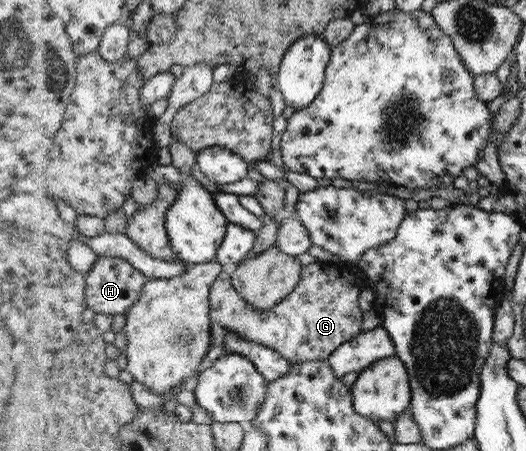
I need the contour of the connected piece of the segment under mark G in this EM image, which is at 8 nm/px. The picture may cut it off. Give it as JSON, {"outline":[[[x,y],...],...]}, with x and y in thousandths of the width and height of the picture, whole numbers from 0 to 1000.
{"outline":[[[605,576],[597,585],[574,592],[568,630],[546,659],[540,659],[530,676],[513,687],[489,685],[471,670],[445,634],[443,610],[426,601],[401,647],[401,705],[426,729],[449,734],[449,741],[468,747],[468,754],[479,754],[530,778],[551,807],[622,800],[639,774],[665,758],[688,732],[688,687],[684,687],[681,659],[684,634],[677,634],[677,625],[654,625],[650,599],[639,599],[635,585],[627,594],[627,579]]]}

